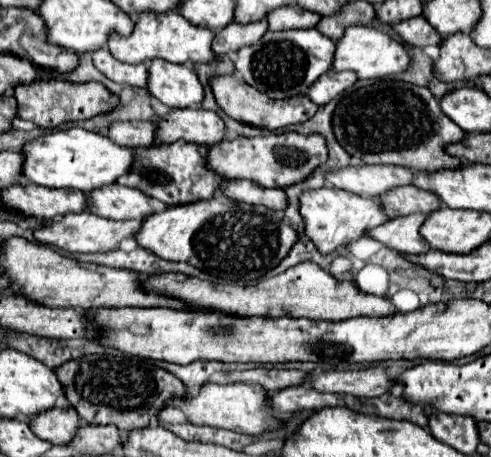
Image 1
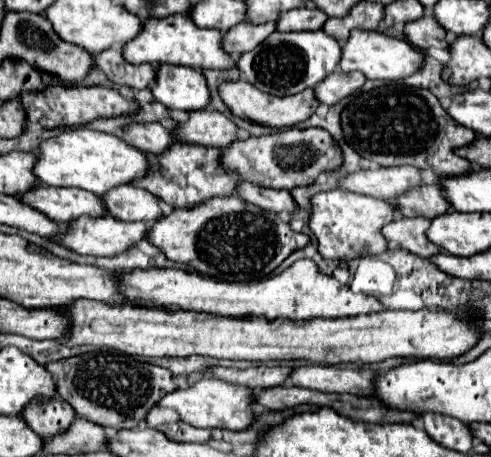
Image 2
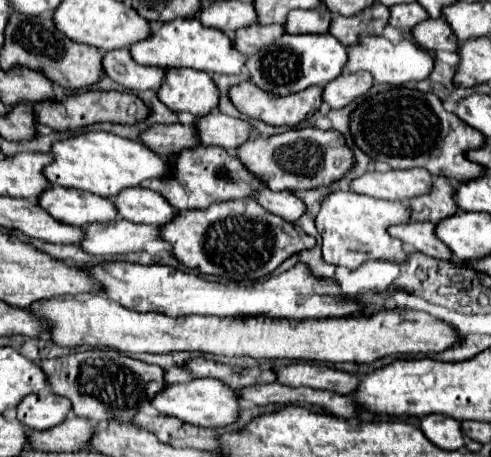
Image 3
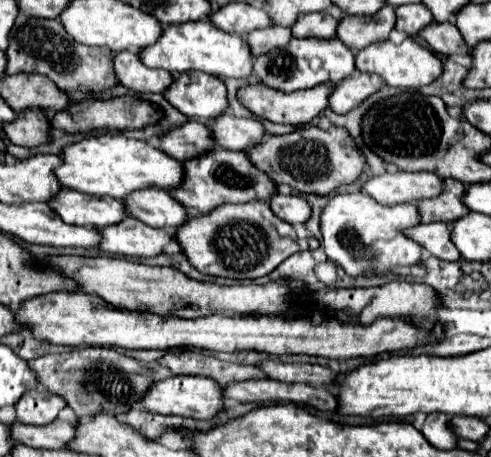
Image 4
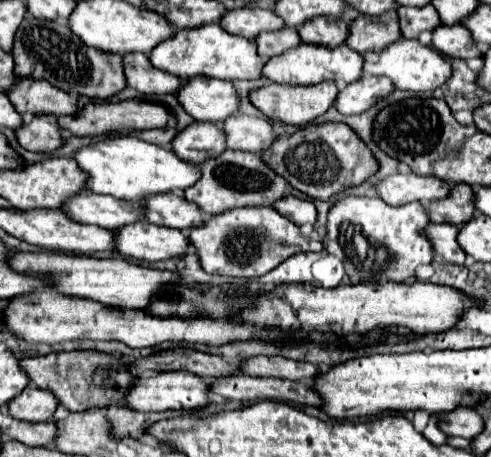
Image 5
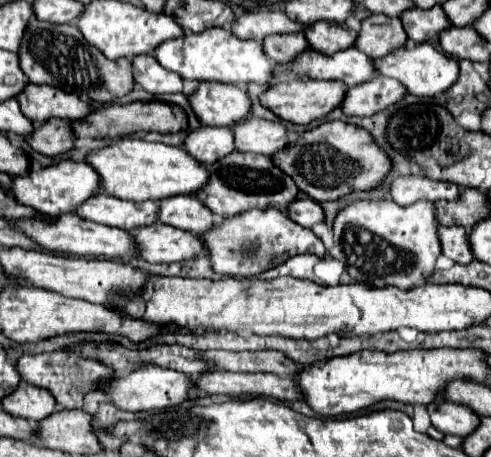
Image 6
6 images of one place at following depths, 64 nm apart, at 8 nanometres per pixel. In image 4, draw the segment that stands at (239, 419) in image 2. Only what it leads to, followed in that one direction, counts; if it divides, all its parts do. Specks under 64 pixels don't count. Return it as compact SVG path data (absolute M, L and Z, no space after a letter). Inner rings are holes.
M178 374L166 380L152 382L152 388L148 388L148 392L140 398L140 402L148 412L178 414L178 416L192 416L198 420L208 420L222 408L222 392L220 392L220 384L212 378Z

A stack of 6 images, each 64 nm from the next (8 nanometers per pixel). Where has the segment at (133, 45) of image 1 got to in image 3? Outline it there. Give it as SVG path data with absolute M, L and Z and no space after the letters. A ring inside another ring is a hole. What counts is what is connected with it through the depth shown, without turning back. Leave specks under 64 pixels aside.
M198 18L188 20L172 20L154 32L152 38L136 42L132 48L132 58L142 66L158 66L158 68L194 68L208 74L240 74L244 68L246 56L236 52L232 38L222 30L202 26Z

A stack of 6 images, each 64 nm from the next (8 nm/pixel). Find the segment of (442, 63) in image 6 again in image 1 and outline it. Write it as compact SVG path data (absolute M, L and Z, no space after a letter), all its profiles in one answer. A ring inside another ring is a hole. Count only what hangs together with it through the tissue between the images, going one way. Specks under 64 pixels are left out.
M350 26L340 42L336 42L334 68L336 70L354 70L358 78L390 78L400 72L406 72L410 64L410 54L404 44L396 42L388 34L372 26Z

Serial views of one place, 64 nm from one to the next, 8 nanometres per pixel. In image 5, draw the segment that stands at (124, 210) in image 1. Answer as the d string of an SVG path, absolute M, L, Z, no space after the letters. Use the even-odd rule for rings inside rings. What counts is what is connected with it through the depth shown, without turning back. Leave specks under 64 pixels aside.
M160 194L150 196L144 200L146 204L146 220L158 226L178 228L178 230L190 230L206 222L206 216L192 204L190 200L184 200L184 196L174 194Z

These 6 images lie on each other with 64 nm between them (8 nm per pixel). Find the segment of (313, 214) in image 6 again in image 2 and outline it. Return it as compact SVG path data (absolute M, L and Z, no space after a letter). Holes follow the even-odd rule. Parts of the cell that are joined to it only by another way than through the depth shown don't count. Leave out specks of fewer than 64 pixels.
M242 182L236 190L236 194L240 198L244 198L246 202L252 202L264 210L270 210L270 212L288 212L292 214L298 204L296 200L292 198L292 194L288 190L268 190L268 188L262 188L262 186L256 186L256 184L250 184L250 182Z

